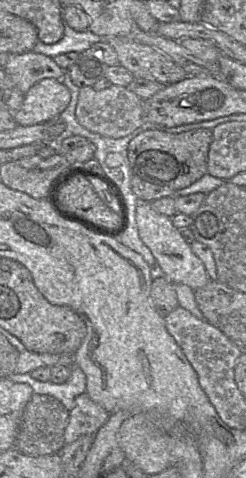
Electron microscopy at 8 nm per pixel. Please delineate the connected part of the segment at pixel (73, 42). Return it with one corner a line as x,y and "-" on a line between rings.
64,23
64,35
57,43
45,44
38,41
32,51
54,58
68,52
81,53
98,42
106,42
106,38
98,36
90,30
77,32

